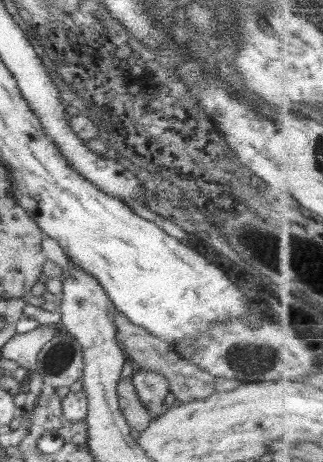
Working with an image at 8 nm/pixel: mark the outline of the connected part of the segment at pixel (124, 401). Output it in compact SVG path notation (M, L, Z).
M132 375L121 377L117 386L118 405L122 415L126 417L128 425L133 430L144 432L151 421L151 415L148 410L142 406L134 385L132 384Z

